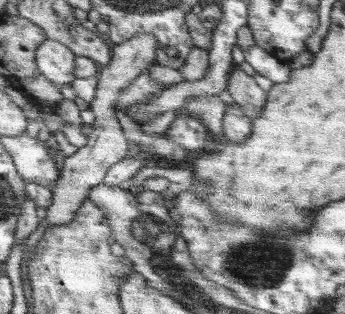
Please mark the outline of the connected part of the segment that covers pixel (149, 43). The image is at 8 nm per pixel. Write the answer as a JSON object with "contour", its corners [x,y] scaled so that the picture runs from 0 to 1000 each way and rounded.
{"contour":[[[409,102],[386,115],[377,127],[330,146],[330,178],[307,213],[290,220],[281,236],[281,274],[272,318],[258,334],[258,347],[275,363],[270,408],[255,417],[252,455],[232,468],[220,487],[180,506],[180,554],[165,567],[154,611],[151,650],[139,656],[139,675],[128,701],[139,707],[139,723],[188,717],[212,704],[214,685],[249,637],[255,608],[267,596],[290,592],[313,538],[348,516],[371,490],[371,459],[377,455],[354,420],[354,404],[342,389],[330,357],[348,296],[377,274],[420,217],[446,207],[449,172],[458,153],[449,108]]]}

